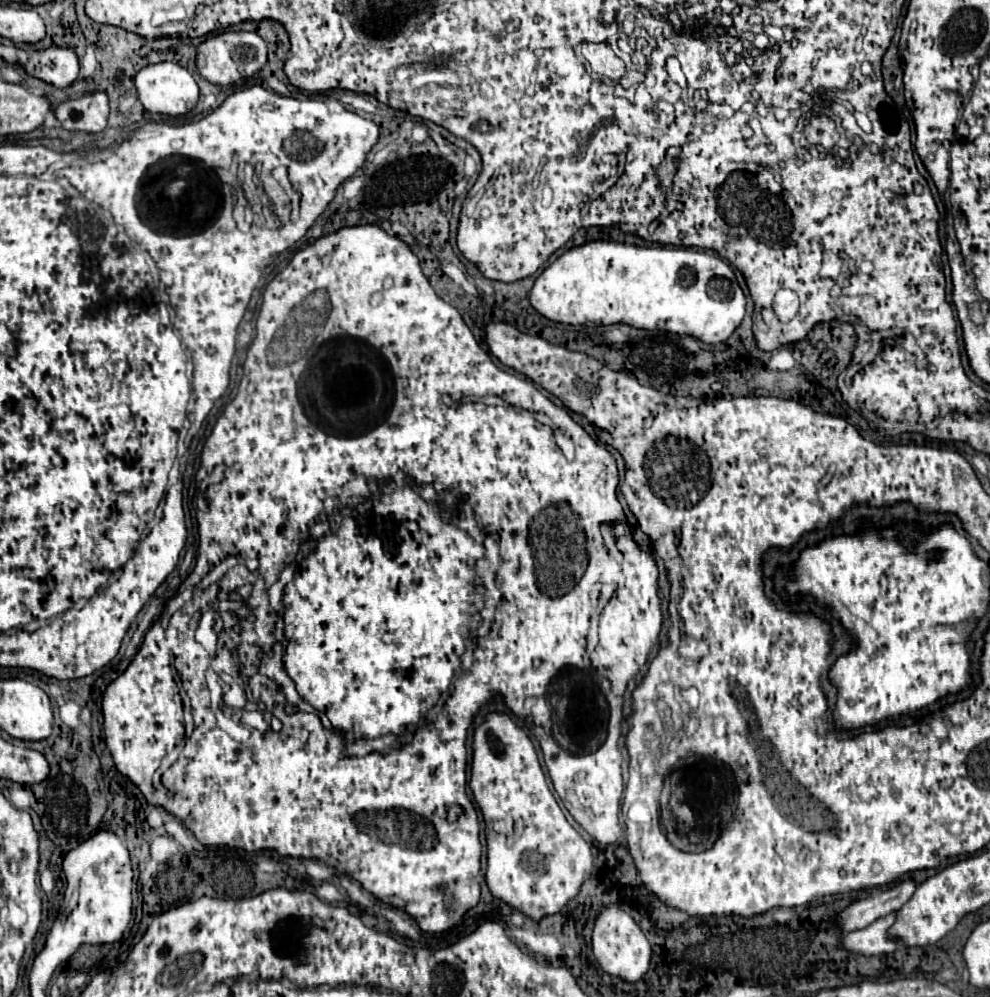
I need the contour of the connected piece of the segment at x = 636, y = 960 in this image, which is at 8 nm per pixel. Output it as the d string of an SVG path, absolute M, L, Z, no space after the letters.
M609 905L595 921L595 929L593 929L593 953L599 961L599 967L615 977L621 977L625 981L639 981L651 965L651 957L653 957L653 949L651 943L647 941L647 937L643 935L643 931L639 929L639 925L617 905Z

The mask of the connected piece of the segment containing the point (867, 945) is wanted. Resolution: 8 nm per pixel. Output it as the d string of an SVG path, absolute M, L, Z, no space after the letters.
M889 913L883 919L877 919L875 923L871 923L865 929L859 931L851 931L845 933L841 947L861 953L861 955L883 955L883 953L891 953L895 951L901 941L897 937L889 937L889 927L893 925L897 913Z

